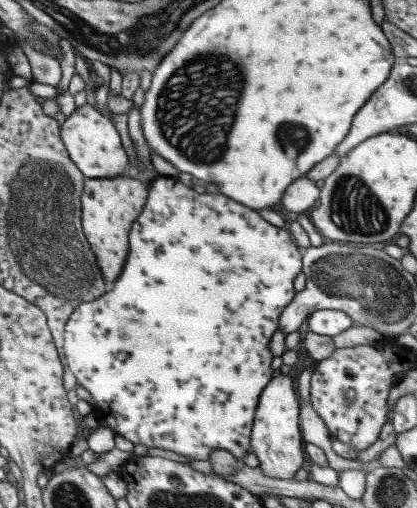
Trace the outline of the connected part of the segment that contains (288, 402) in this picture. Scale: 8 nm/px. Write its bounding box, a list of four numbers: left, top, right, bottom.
[251,374,304,479]

